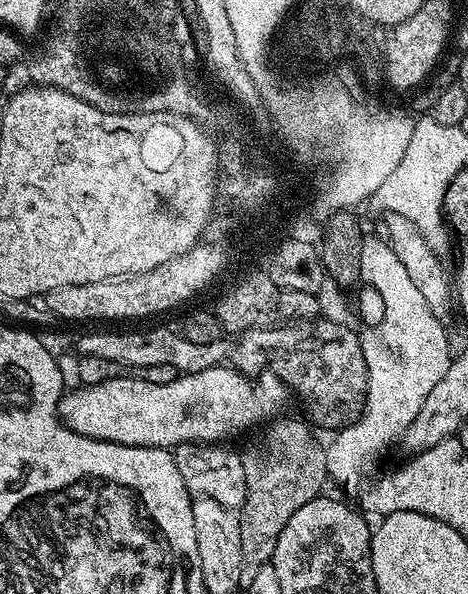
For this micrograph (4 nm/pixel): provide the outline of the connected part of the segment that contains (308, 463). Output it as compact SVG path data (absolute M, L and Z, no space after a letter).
M277 418L272 422L266 423L264 425L262 434L258 440L253 440L249 444L249 449L244 449L241 452L241 461L243 462L243 474L247 478L247 494L245 495L245 503L240 509L239 515L241 518L241 537L243 538L243 562L245 563L245 568L249 570L256 570L262 568L264 564L270 563L275 554L275 542L279 542L279 534L283 534L283 526L287 526L287 521L291 519L291 514L295 514L295 510L299 510L299 506L307 506L307 502L311 502L316 496L322 495L323 489L321 488L325 484L325 480L330 479L329 474L329 453L327 451L326 445L324 443L320 444L319 441L313 437L314 429L310 427L308 423L303 424L299 420L281 420L285 418Z

